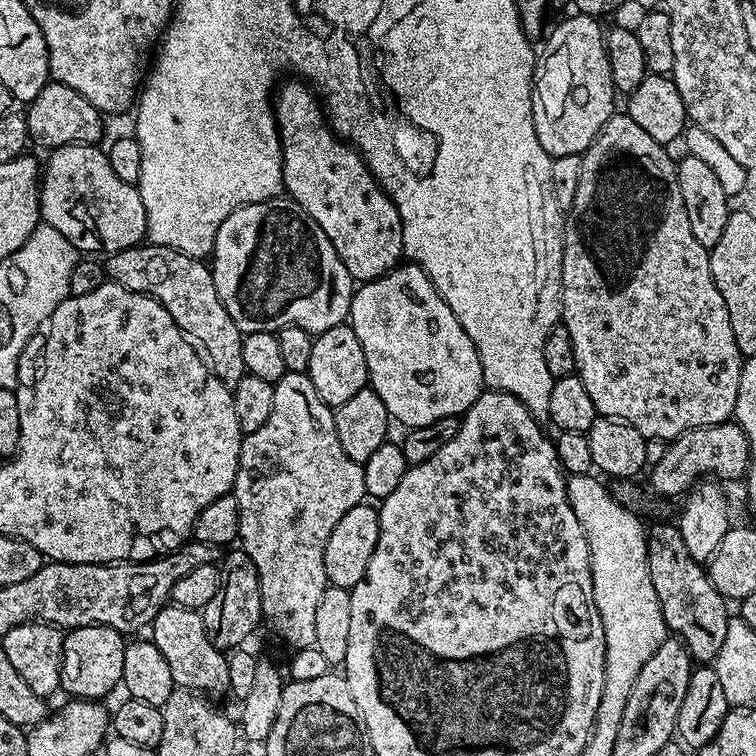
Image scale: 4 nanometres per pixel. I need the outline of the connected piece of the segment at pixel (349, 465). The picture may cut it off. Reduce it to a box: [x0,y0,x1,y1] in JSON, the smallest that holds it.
[234,372,365,649]

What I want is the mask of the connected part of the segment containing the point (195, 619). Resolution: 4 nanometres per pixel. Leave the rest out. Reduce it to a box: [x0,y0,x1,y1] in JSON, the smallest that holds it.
[150,603,228,693]

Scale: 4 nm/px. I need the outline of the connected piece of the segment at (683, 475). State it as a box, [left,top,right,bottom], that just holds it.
[651,422,750,497]

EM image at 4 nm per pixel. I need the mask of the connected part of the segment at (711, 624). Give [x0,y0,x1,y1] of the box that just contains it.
[646,523,729,661]

